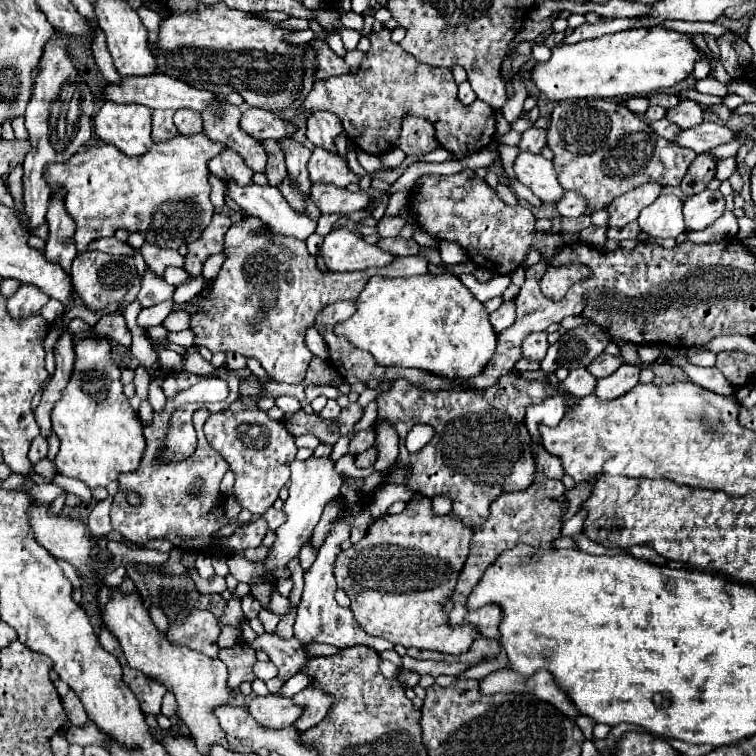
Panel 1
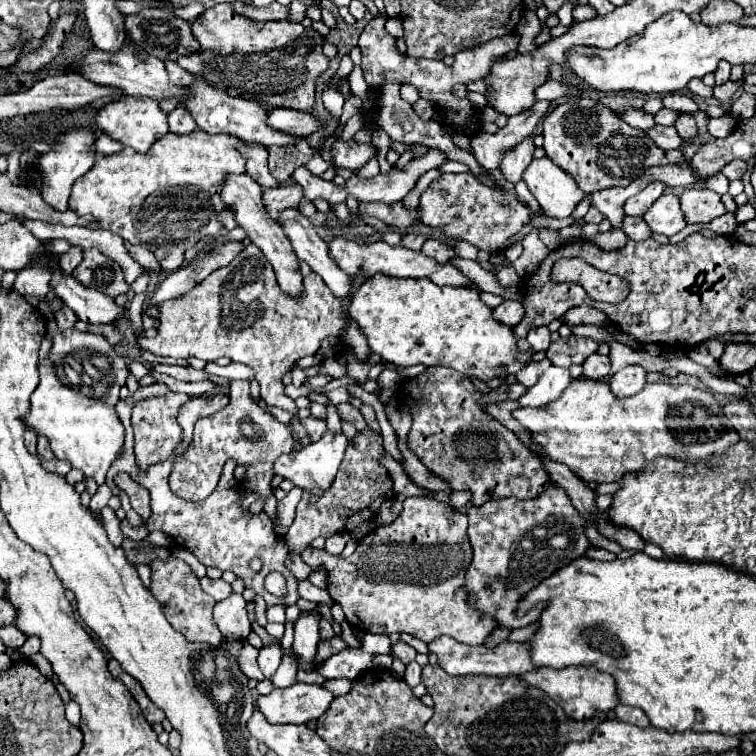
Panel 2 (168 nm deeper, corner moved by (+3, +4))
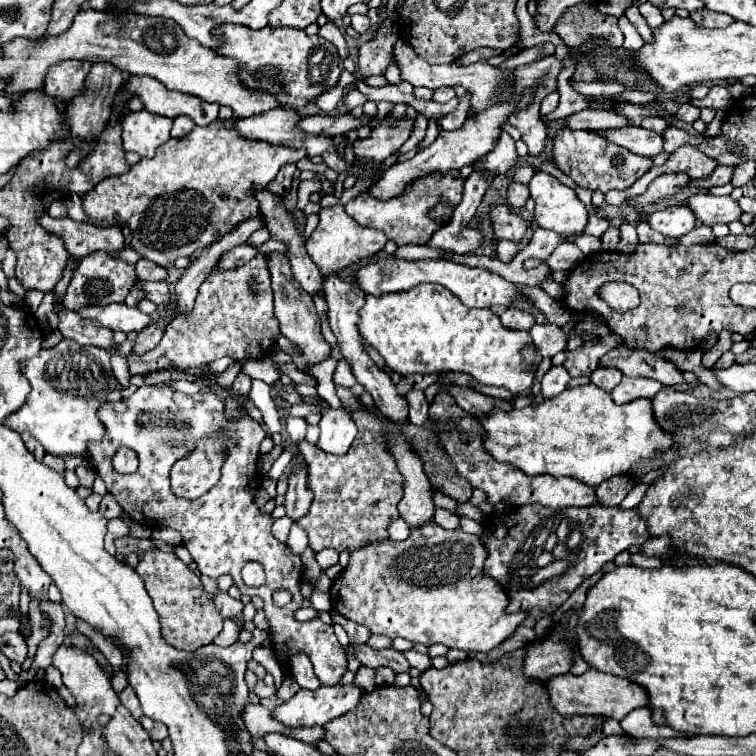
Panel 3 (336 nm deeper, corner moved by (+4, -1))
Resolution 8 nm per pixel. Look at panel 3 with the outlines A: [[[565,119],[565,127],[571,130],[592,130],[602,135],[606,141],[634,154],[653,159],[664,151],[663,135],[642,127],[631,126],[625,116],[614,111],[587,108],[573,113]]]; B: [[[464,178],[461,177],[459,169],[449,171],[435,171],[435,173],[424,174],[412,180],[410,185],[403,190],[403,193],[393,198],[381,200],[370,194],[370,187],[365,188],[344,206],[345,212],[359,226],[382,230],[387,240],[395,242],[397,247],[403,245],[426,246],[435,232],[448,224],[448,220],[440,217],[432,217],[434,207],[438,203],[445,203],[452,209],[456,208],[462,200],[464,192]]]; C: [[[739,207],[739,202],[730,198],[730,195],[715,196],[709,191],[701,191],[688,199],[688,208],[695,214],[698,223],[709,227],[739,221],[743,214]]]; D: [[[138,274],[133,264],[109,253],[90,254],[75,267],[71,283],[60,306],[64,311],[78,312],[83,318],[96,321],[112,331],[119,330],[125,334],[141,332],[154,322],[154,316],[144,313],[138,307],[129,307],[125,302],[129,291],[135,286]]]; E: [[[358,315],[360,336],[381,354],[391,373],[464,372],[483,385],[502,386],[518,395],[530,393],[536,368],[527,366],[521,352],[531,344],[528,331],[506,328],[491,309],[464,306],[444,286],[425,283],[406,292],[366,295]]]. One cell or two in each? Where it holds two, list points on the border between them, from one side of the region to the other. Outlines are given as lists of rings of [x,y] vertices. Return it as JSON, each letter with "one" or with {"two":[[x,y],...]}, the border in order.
{"A":{"two":[[629,125],[612,129],[598,129],[596,131]]},"B":"one","C":"one","D":{"two":[[122,303],[88,305],[77,311]]},"E":"one"}

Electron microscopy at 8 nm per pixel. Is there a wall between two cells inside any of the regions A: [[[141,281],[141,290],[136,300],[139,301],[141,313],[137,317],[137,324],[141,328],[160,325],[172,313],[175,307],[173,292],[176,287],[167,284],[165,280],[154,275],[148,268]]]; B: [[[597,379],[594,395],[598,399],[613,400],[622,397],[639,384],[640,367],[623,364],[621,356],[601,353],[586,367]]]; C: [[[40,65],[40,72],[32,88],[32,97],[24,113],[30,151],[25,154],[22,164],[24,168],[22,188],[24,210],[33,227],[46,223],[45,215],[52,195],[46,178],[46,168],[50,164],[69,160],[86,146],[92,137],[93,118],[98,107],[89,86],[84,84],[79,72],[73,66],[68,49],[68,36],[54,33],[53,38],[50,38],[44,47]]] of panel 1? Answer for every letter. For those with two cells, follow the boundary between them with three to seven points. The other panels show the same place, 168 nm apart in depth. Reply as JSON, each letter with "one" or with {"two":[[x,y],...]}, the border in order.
{"A":{"two":[[172,298],[166,298],[161,302],[141,309]]},"B":{"two":[[622,363],[610,375],[598,380]]},"C":"one"}

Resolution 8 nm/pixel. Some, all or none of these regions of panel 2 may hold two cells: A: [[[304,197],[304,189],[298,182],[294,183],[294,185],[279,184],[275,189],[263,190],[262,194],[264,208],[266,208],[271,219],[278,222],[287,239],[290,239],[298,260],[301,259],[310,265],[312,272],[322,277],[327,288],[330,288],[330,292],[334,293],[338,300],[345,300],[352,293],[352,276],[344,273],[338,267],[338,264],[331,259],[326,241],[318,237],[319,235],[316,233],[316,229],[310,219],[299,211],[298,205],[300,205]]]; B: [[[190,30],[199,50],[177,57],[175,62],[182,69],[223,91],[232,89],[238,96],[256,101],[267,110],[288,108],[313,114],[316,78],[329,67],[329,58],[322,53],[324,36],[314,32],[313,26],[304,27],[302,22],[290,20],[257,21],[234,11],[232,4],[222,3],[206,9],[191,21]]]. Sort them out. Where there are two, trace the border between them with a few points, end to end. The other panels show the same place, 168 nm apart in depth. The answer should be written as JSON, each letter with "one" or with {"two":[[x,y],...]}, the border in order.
{"A":{"two":[[297,208],[287,207],[282,209],[276,215],[276,219]]},"B":"one"}

